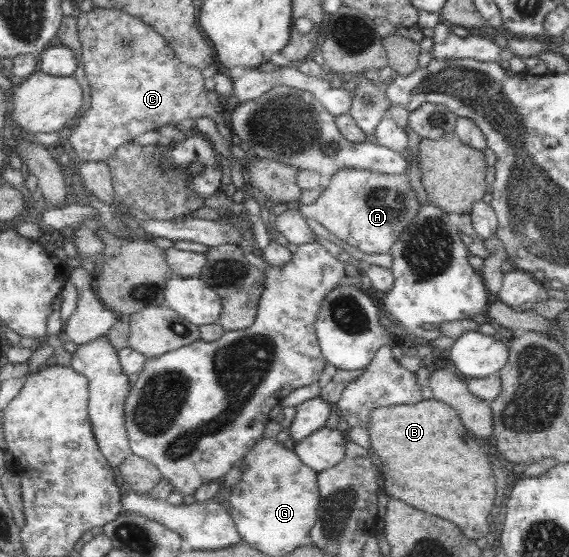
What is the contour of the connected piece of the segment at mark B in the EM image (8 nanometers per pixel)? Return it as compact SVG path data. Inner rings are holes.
M430 399L418 404L397 404L376 409L372 413L368 435L371 448L383 462L387 495L407 501L409 505L427 511L427 514L454 522L466 538L477 540L485 537L489 528L494 528L487 522L487 516L495 500L495 478L487 456L473 440L475 436L469 434L461 424L457 411L446 403Z

